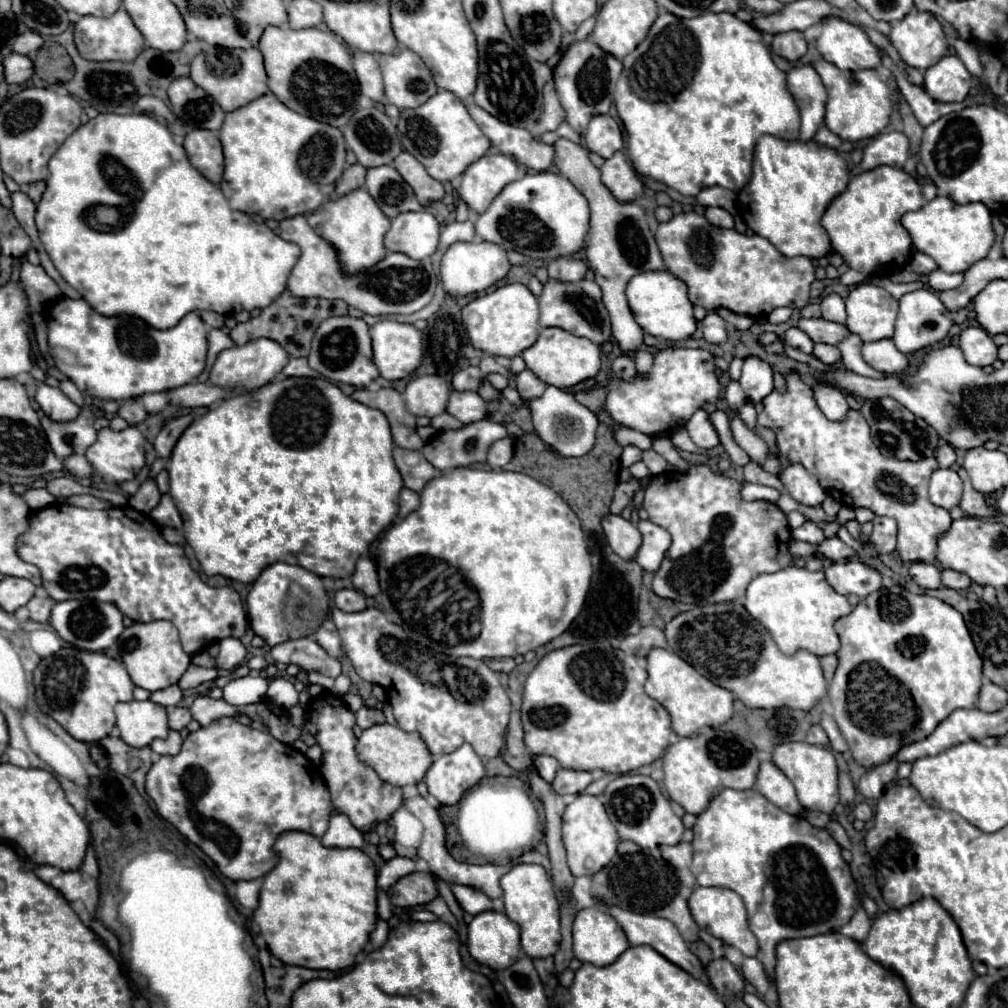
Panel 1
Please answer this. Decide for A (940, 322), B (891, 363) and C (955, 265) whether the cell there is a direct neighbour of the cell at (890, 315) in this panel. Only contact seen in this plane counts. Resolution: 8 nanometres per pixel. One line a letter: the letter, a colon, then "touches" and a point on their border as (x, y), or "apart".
A: touches (896, 318)
B: touches (878, 340)
C: apart

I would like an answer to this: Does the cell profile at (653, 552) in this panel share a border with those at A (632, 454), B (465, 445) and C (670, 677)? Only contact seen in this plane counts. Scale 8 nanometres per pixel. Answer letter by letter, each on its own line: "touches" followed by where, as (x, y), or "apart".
A: apart
B: apart
C: apart

